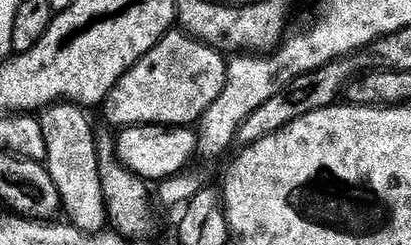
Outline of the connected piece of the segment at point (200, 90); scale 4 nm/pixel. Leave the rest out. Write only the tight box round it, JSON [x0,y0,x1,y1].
[141,29,226,127]

